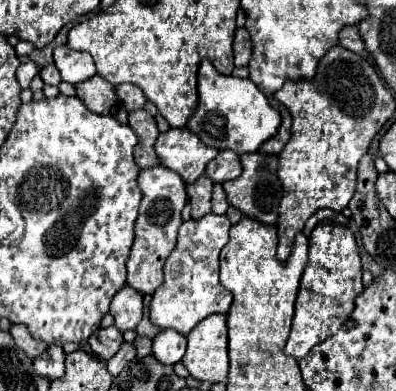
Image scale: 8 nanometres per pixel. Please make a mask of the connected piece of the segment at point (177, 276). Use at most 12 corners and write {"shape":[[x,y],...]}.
{"shape":[[227,215],[189,219],[151,323],[187,335],[233,295],[219,283]]}

